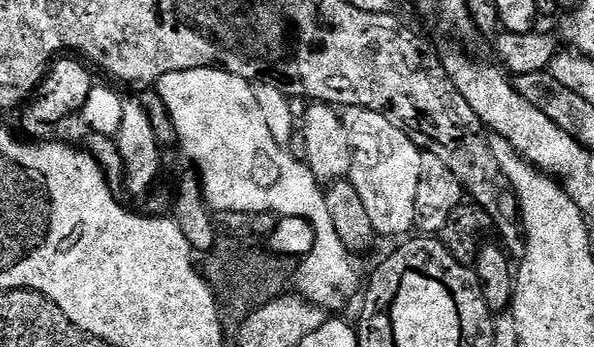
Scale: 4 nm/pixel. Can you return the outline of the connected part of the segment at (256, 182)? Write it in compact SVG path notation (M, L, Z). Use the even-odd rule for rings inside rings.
M198 68L165 74L157 82L158 88L159 96L171 115L171 124L179 135L179 144L184 154L195 163L192 165L203 185L207 207L216 213L275 212L276 217L305 217L313 226L315 240L313 250L300 261L296 269L294 287L298 295L324 310L345 307L347 299L354 294L359 284L359 268L351 261L354 260L353 253L343 245L337 230L333 230L333 218L329 218L329 206L325 206L323 197L324 189L311 169L305 166L302 159L294 160L287 153L288 149L277 143L273 134L269 134L261 106L257 106L252 81L224 72L222 68Z

